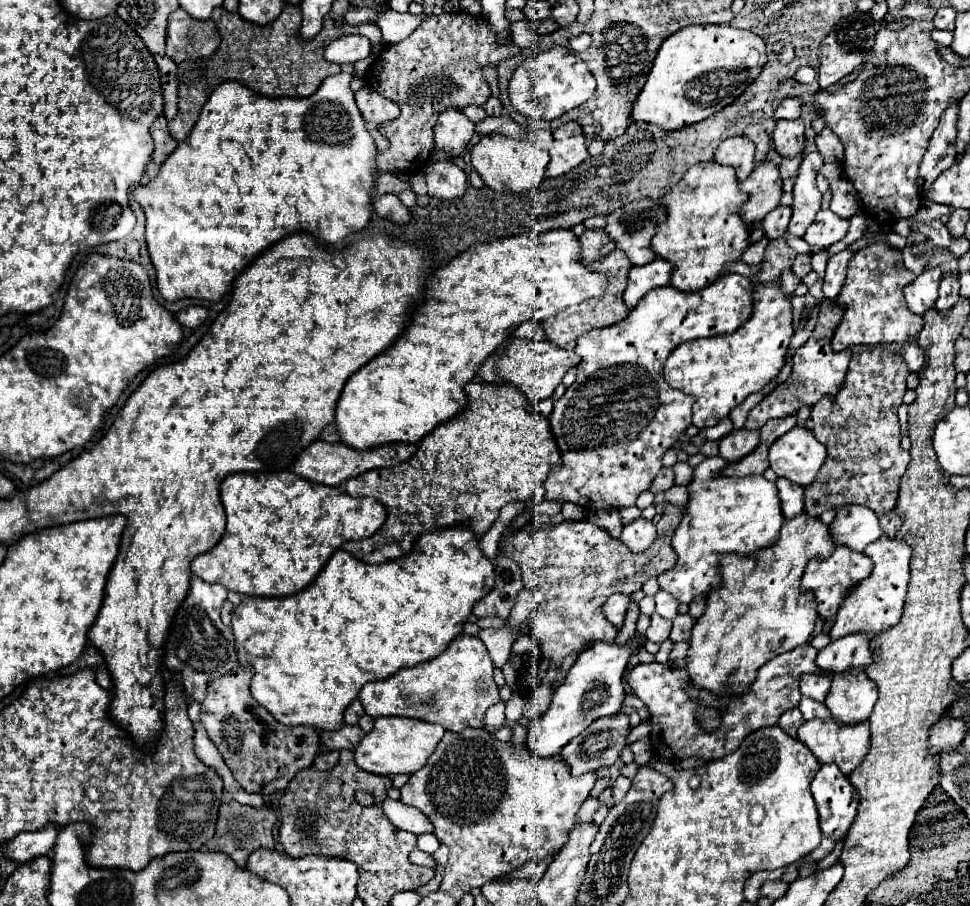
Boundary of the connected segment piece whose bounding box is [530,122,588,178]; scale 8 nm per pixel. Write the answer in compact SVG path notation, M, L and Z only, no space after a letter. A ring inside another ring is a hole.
M568 122L560 126L558 130L532 130L530 128L530 134L534 134L540 148L548 150L550 154L550 162L546 170L548 178L558 178L562 174L568 174L572 168L576 168L588 158L586 138L578 122Z

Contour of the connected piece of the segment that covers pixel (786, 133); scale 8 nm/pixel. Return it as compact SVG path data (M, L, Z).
M780 120L772 134L774 148L780 156L794 158L804 150L804 122L798 120Z

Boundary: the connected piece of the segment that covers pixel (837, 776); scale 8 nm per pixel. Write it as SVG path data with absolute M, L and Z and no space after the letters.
M822 764L822 768L818 770L818 774L814 776L812 784L812 796L816 800L816 808L818 808L818 816L820 816L820 828L822 828L822 842L820 846L806 856L806 860L822 860L826 854L830 854L836 846L836 842L840 838L846 836L846 832L850 830L854 818L856 818L856 808L858 808L858 802L860 802L860 796L858 792L850 786L848 778L838 770L838 766L834 764Z

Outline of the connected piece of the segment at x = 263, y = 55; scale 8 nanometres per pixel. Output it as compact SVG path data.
M286 4L282 14L266 26L246 22L238 14L226 12L224 8L216 8L212 12L212 20L218 28L222 42L210 58L178 64L178 70L176 70L178 114L174 120L168 122L170 136L178 142L184 142L188 138L188 134L192 132L192 128L200 116L200 110L206 104L206 100L210 98L212 90L224 82L230 82L230 80L240 82L242 86L246 86L262 96L268 96L268 98L280 98L280 96L308 98L318 90L318 86L322 84L322 80L326 76L340 72L338 64L332 64L324 58L324 50L334 38L338 38L340 34L356 32L356 34L370 36L370 40L374 44L384 44L380 38L382 36L380 28L376 24L358 24L358 26L346 24L342 28L336 28L334 20L332 20L334 16L338 16L336 10L332 10L332 14L326 18L326 22L316 38L302 40L298 36L300 8L294 4Z

